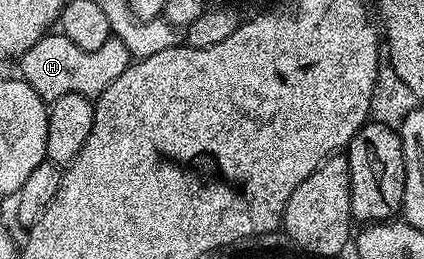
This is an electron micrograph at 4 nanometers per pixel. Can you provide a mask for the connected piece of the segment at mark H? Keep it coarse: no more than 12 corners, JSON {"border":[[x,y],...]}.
{"border":[[50,32],[21,55],[19,74],[46,104],[93,100],[130,64],[116,37],[83,52]]}

